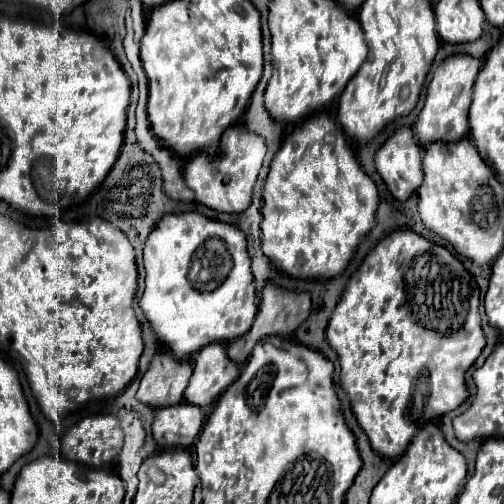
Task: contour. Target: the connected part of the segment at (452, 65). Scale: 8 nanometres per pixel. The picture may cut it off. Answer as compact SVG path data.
M451 54L435 70L429 86L423 110L417 116L415 134L421 144L429 142L453 142L467 136L469 132L469 104L471 104L471 86L481 68L481 60L469 54Z

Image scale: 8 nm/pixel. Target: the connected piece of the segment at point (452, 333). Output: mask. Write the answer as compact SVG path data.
M409 228L393 230L377 242L349 278L331 314L327 342L339 354L341 386L373 450L385 454L385 458L399 458L425 422L455 410L467 398L465 372L485 346L479 314L479 286L445 246L437 246Z

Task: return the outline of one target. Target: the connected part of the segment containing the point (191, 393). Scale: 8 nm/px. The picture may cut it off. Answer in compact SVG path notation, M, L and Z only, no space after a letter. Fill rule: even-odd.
M211 342L193 358L193 376L185 390L185 400L197 406L215 402L239 376L239 366L227 356L225 344Z

